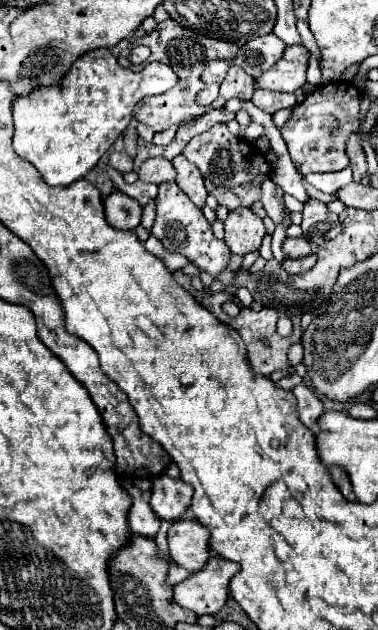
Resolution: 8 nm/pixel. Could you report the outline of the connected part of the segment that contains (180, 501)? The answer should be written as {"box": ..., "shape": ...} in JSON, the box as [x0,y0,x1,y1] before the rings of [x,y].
{"box":[151,475,193,521],"shape":[[[159,475],[153,481],[151,507],[163,521],[177,521],[183,515],[183,511],[189,507],[191,497],[193,497],[193,487],[181,479]]]}

